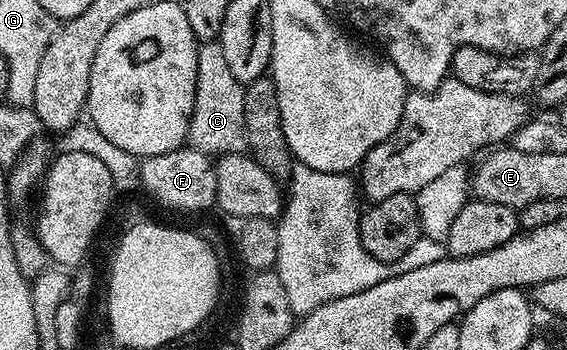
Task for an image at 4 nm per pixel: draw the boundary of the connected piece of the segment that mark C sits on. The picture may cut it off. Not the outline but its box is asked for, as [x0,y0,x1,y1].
[186,43,247,158]

